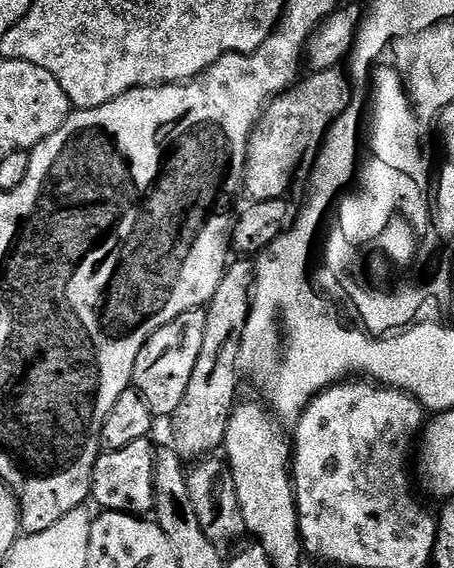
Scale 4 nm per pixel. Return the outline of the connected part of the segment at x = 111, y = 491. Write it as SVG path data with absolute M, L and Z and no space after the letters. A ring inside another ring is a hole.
M148 438L134 440L126 448L104 450L98 456L92 473L91 501L97 502L101 511L113 510L119 514L148 516L154 511L154 464L156 450Z

